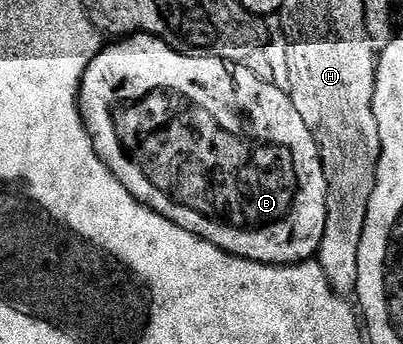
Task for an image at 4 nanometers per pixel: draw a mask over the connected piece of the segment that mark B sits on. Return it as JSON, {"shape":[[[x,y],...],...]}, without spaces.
{"shape":[[[131,35],[110,43],[113,43],[110,47],[109,44],[102,46],[85,70],[81,79],[79,106],[98,157],[125,186],[127,193],[131,193],[152,211],[158,211],[163,218],[187,229],[198,239],[206,239],[229,254],[240,255],[242,259],[249,259],[253,263],[292,265],[312,260],[320,252],[327,225],[329,182],[321,164],[321,150],[317,148],[311,129],[307,129],[307,121],[299,117],[299,109],[295,109],[288,90],[281,88],[280,91],[276,82],[260,80],[244,63],[230,63],[227,59],[216,59],[210,55],[177,51],[154,35]]]}

